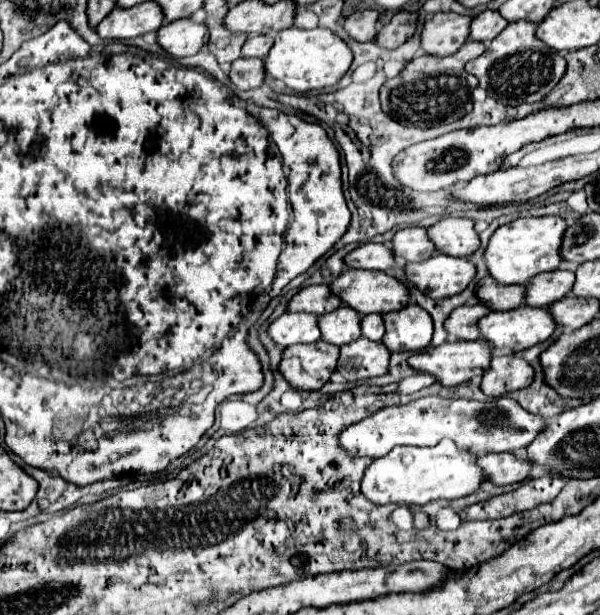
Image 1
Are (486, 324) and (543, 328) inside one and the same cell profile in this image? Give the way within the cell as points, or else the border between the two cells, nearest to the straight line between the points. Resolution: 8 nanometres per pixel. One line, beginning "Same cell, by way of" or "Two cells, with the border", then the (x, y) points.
Same cell, by way of (488, 332), (520, 331)

